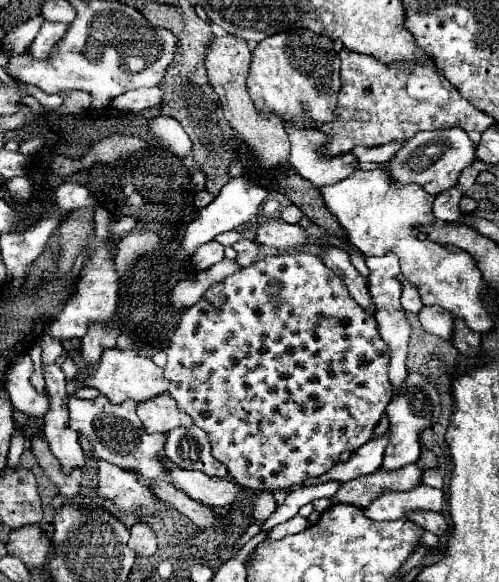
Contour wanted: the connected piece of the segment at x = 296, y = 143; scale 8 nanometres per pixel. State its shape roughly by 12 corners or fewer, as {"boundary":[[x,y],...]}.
{"boundary":[[286,131],[290,163],[322,187],[358,171],[358,159],[320,151],[330,141],[324,131]]}

